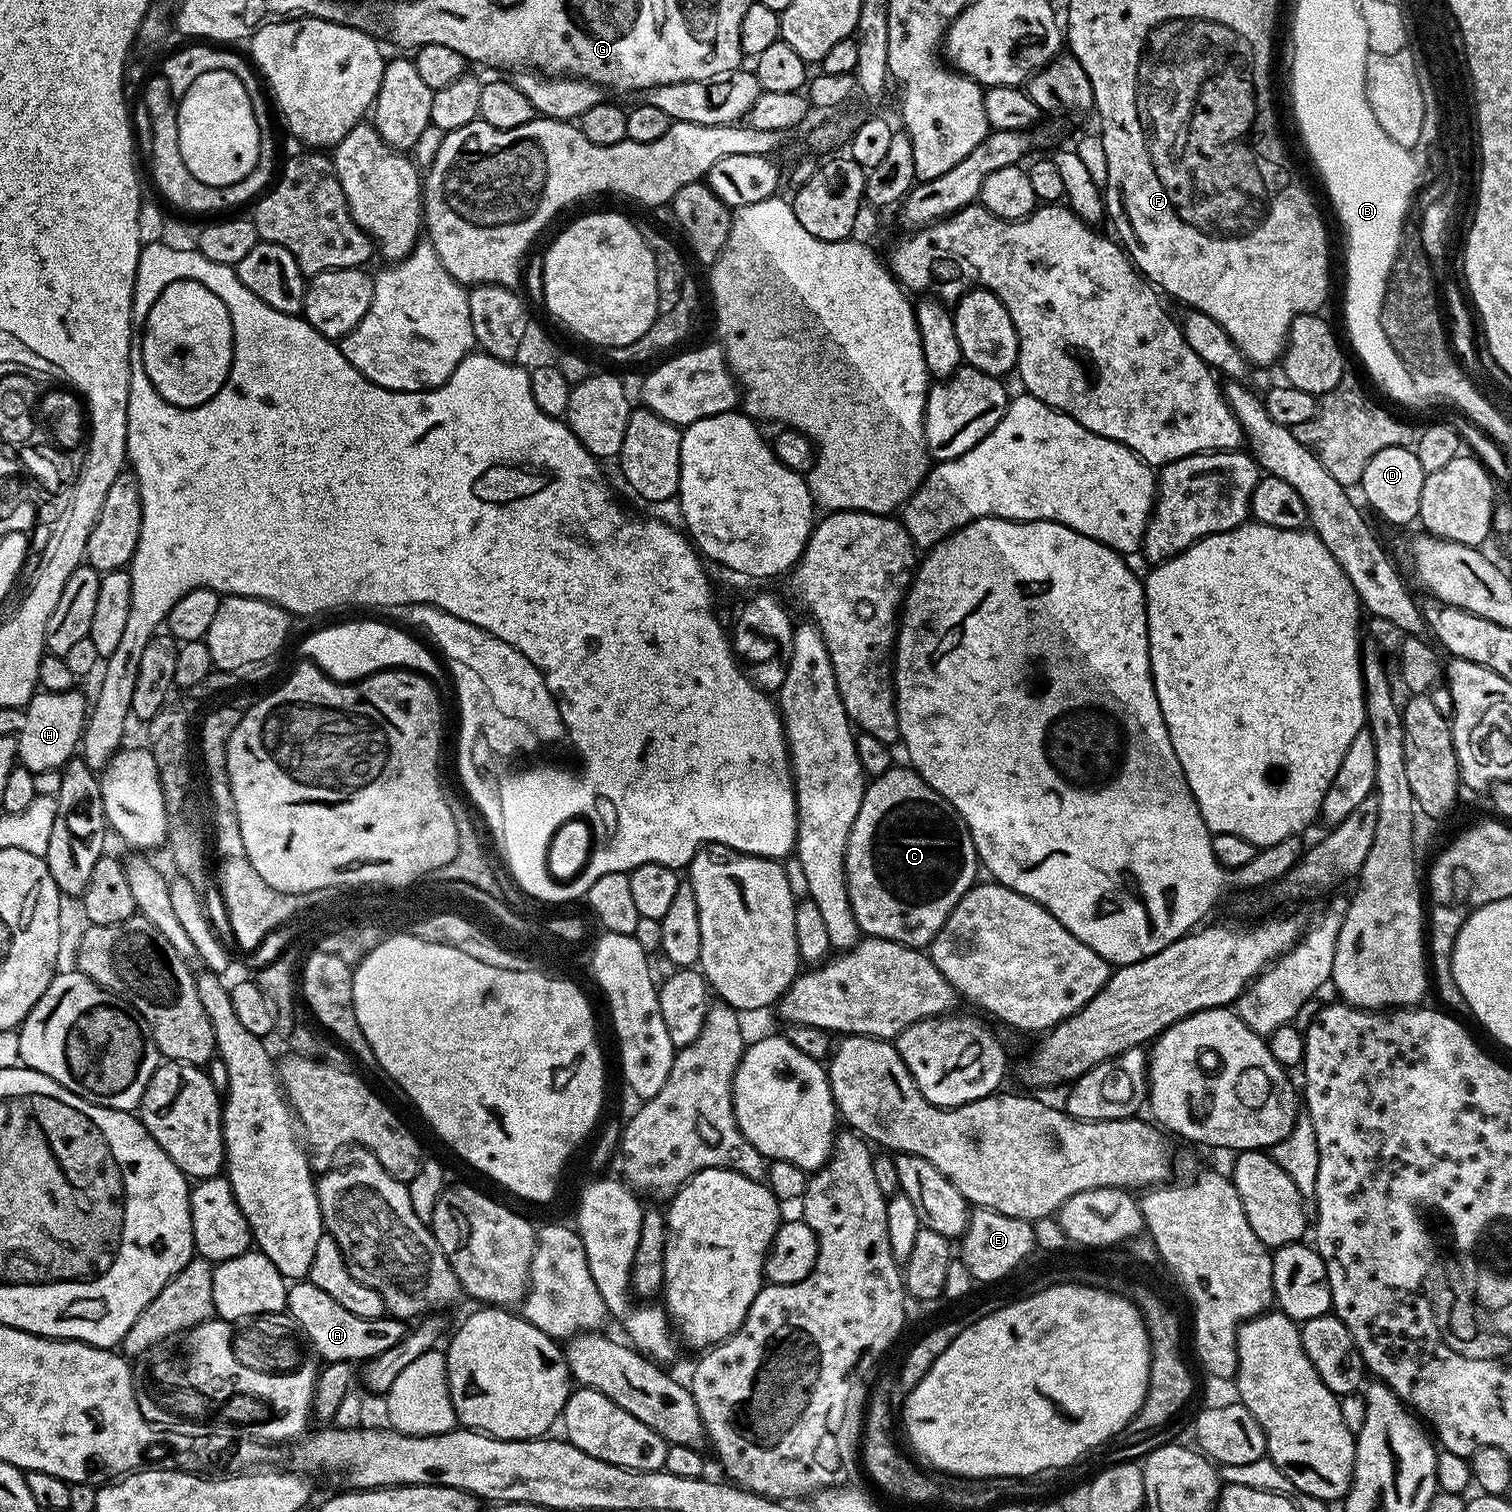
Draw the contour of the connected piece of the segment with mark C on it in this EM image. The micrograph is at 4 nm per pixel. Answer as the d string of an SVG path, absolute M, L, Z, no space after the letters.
M894 766L890 770L886 770L886 774L875 777L867 785L864 797L862 798L862 804L858 809L858 816L854 819L853 828L849 834L849 842L846 846L845 882L849 890L850 906L853 907L854 918L857 919L861 933L865 937L873 936L874 938L889 940L890 942L898 942L907 948L924 950L931 945L932 939L938 934L938 930L942 930L942 926L946 922L946 918L950 918L954 906L958 906L960 899L971 890L973 884L977 883L978 876L976 876L976 868L978 872L978 857L970 830L964 825L963 818L957 814L949 800L942 798L942 794L938 794L933 790L916 773L915 768L911 766L903 767Z

